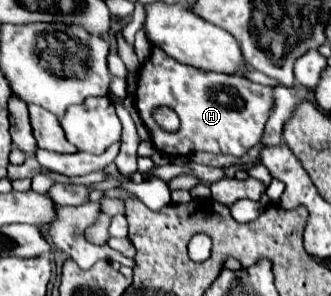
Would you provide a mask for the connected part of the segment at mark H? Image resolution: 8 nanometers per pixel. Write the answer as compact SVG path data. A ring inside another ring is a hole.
M153 46L147 62L139 68L135 90L137 112L151 134L153 146L169 156L191 156L195 152L215 152L243 156L255 146L271 116L275 98L271 86L255 84L247 78L227 76L217 72L197 70L167 56L159 46ZM155 106L169 106L177 112L181 128L177 132L161 130L151 112Z

